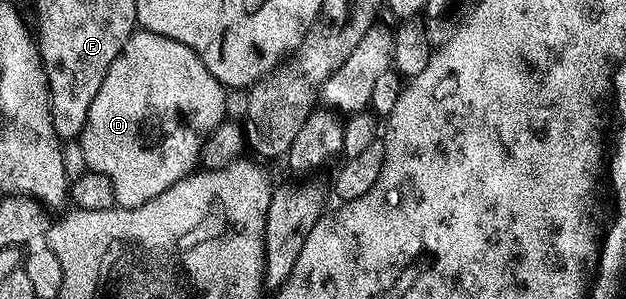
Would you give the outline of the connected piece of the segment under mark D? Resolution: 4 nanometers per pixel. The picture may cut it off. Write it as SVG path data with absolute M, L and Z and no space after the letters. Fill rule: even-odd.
M135 30L124 45L122 52L116 57L116 61L112 61L112 65L108 69L108 77L104 77L104 85L100 85L100 93L96 93L96 101L92 101L88 121L80 136L89 170L104 173L104 177L108 177L108 181L112 181L112 189L116 189L116 197L118 198L117 206L139 207L144 205L144 201L164 193L164 189L176 185L176 181L180 181L185 175L191 174L195 170L199 164L199 155L205 139L226 119L226 110L224 109L226 92L227 88L222 86L219 79L212 77L212 73L208 73L204 61L200 61L200 57L191 47L180 45L180 41L172 41L172 37L160 37L160 33Z

